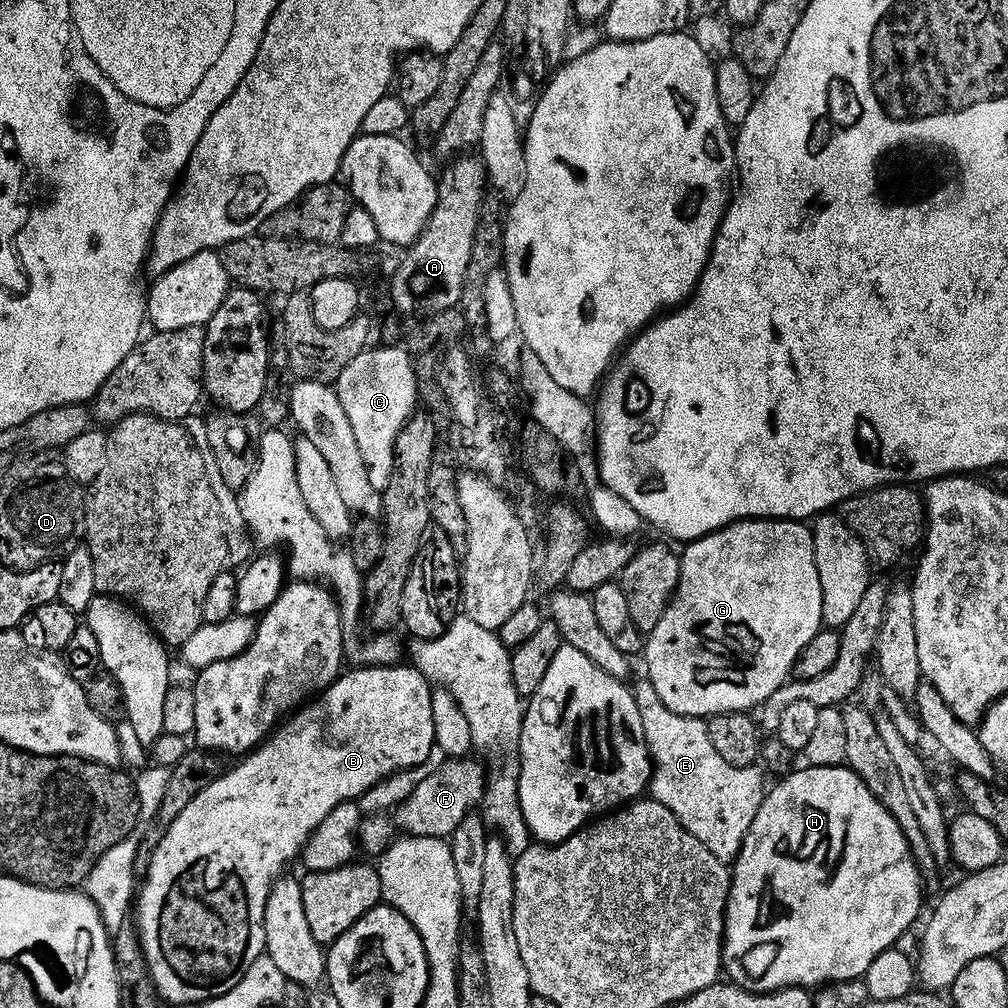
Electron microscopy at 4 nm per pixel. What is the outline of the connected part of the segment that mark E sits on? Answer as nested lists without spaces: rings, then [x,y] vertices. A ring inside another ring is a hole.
[[[640,678],[634,684],[634,695],[642,714],[642,726],[654,765],[650,785],[651,799],[666,806],[666,810],[670,810],[670,814],[674,814],[674,818],[678,818],[678,822],[682,822],[682,826],[686,826],[686,830],[690,830],[690,834],[694,834],[694,838],[698,838],[698,842],[702,842],[702,846],[706,846],[706,850],[714,854],[714,858],[731,865],[746,842],[746,834],[750,834],[750,826],[754,826],[754,818],[758,818],[758,810],[766,795],[765,773],[756,766],[730,766],[730,762],[726,762],[726,758],[722,758],[722,754],[714,750],[707,723],[695,716],[680,716],[672,712],[662,702],[662,698],[658,698],[654,686],[646,678]]]

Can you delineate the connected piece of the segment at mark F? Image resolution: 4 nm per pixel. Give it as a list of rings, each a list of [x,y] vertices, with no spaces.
[[[448,758],[440,769],[417,786],[416,791],[399,805],[395,813],[401,833],[443,840],[451,838],[462,826],[462,818],[473,815],[483,805],[484,791],[488,788],[486,768],[476,758]]]

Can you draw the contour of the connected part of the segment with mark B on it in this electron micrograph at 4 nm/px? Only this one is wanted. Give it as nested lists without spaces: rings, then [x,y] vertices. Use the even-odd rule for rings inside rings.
[[[360,666],[355,669],[357,672],[345,671],[319,699],[301,707],[287,723],[277,727],[276,731],[255,752],[243,757],[237,763],[240,764],[237,768],[232,768],[229,772],[227,769],[213,784],[206,786],[206,790],[202,790],[198,798],[194,798],[194,802],[190,802],[190,806],[186,806],[186,810],[178,814],[176,821],[167,825],[159,846],[152,854],[152,865],[148,868],[148,875],[138,892],[140,941],[144,947],[146,962],[150,966],[150,974],[154,978],[154,986],[165,1005],[203,1006],[208,1000],[230,994],[230,990],[234,990],[234,986],[242,982],[250,966],[254,966],[254,962],[258,962],[258,958],[265,955],[266,910],[268,900],[272,896],[272,889],[276,887],[276,881],[285,875],[284,867],[294,863],[295,860],[297,863],[301,859],[304,848],[308,845],[308,839],[316,833],[318,826],[322,826],[322,822],[326,822],[326,818],[330,818],[330,814],[334,814],[338,806],[359,801],[360,797],[365,796],[372,787],[378,786],[388,777],[420,767],[430,758],[431,751],[437,748],[434,734],[434,702],[432,701],[434,688],[414,666],[402,667]]]

